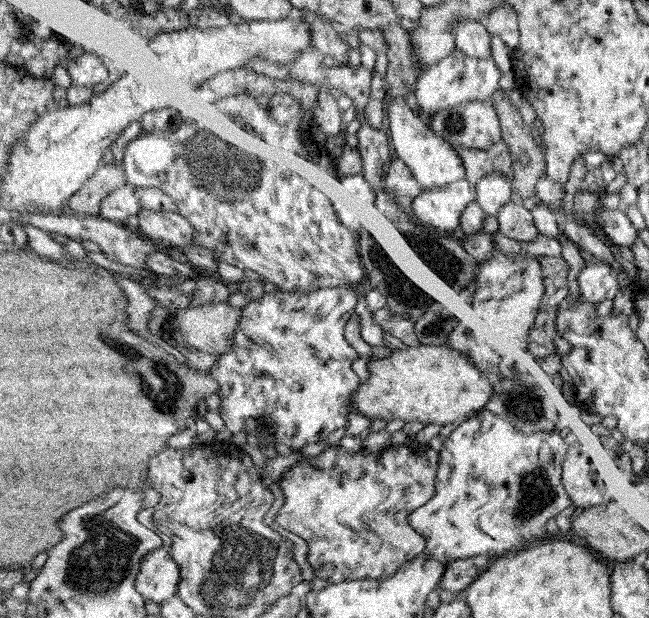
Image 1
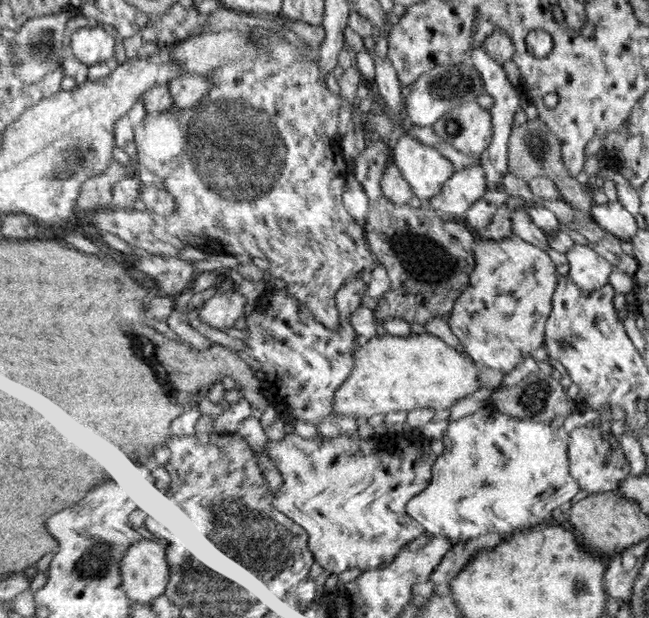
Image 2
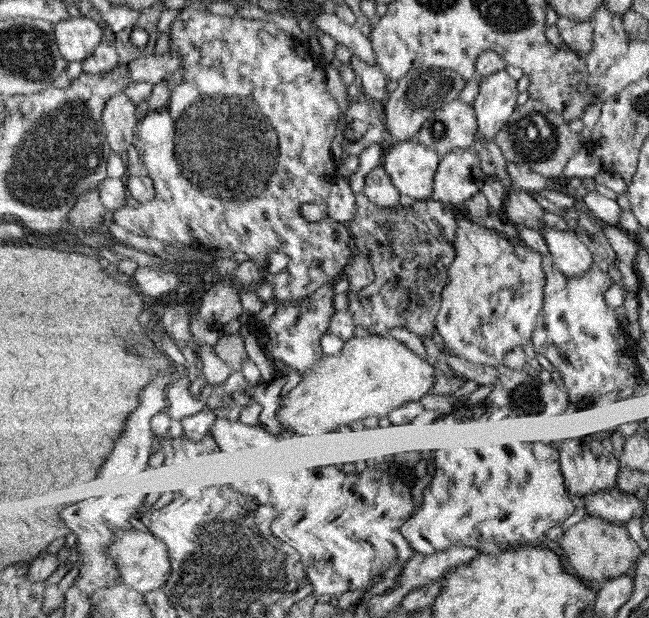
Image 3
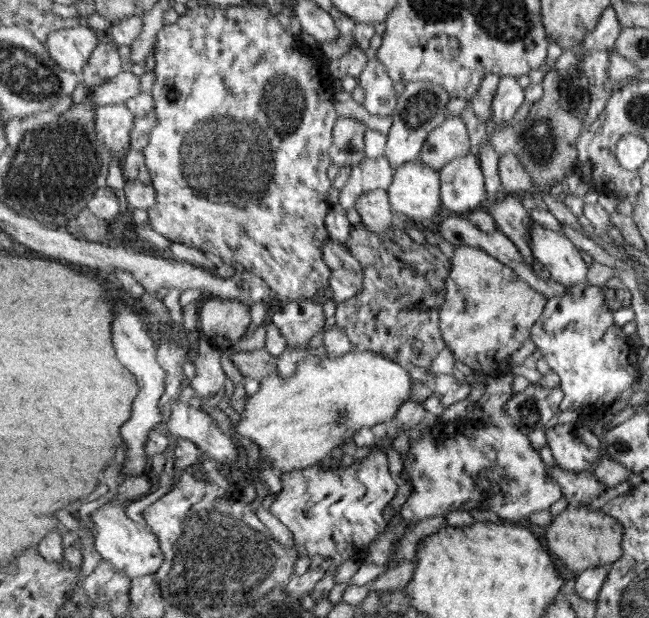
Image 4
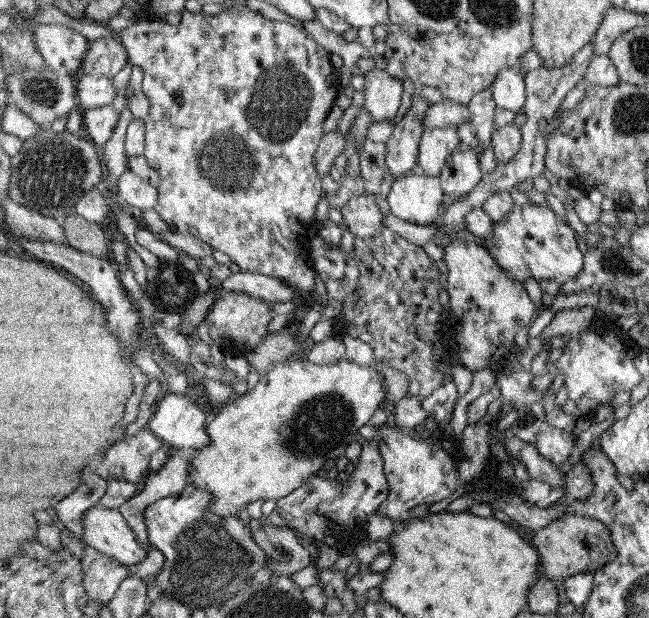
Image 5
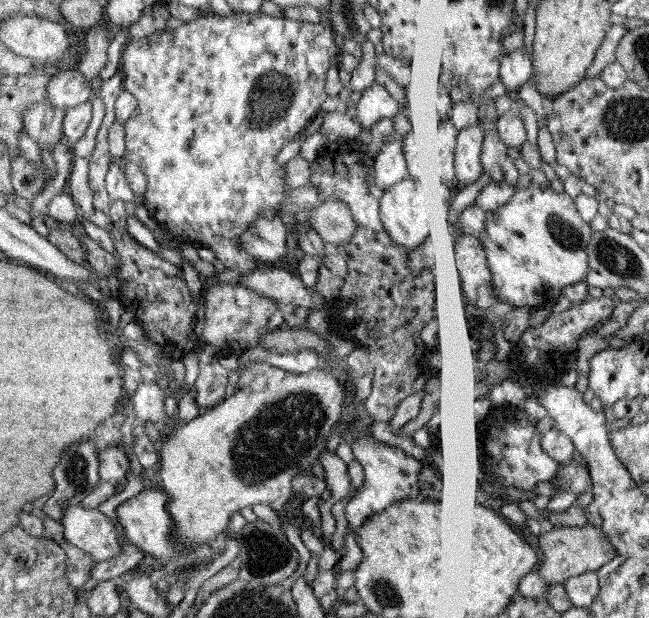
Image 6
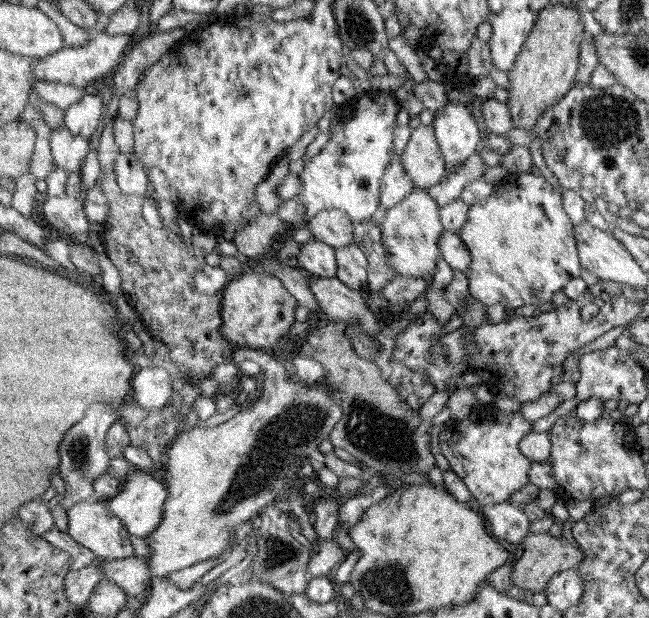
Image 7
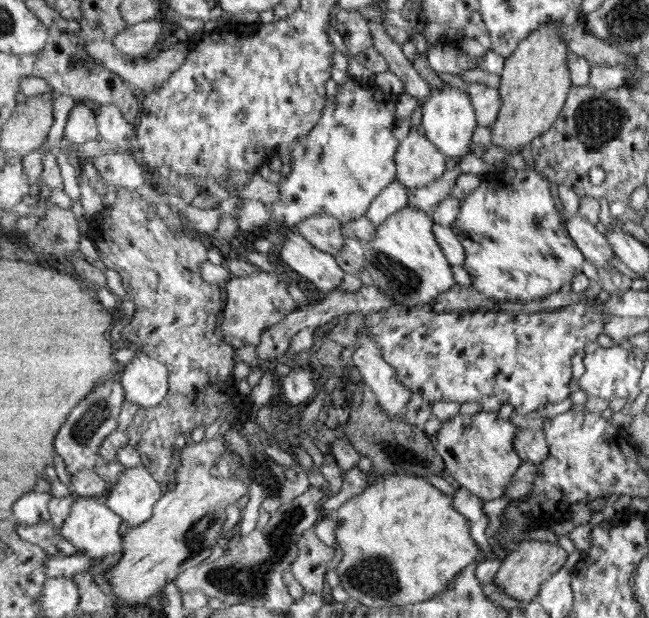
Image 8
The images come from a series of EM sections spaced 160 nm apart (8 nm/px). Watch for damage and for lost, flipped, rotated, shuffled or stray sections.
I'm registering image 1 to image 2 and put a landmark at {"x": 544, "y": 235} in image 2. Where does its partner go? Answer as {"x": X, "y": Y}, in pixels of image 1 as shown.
{"x": 542, "y": 237}

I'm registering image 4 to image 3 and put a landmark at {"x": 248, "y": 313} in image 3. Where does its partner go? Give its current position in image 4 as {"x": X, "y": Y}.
{"x": 250, "y": 323}

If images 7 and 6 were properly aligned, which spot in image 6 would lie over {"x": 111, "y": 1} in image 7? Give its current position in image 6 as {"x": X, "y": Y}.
{"x": 102, "y": 1}

